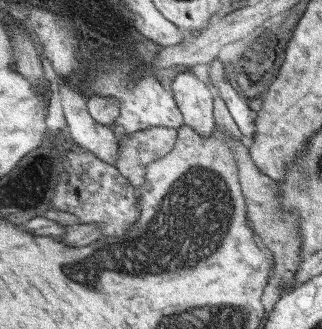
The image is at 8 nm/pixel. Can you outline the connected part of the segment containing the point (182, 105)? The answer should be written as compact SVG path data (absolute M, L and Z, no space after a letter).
M186 68L180 70L170 86L184 124L201 136L211 135L215 128L213 102L206 84L197 80L191 70Z

